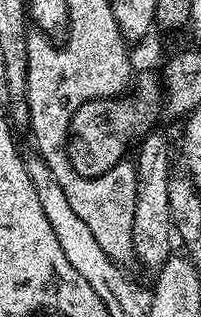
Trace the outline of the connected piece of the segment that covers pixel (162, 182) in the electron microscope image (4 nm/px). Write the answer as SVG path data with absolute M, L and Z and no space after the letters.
M154 129L139 142L140 153L135 156L137 171L137 201L133 215L133 247L135 260L151 271L162 268L164 262L172 255L170 233L172 237L173 221L171 207L168 206L168 187L172 170L170 170L170 145L167 137Z

